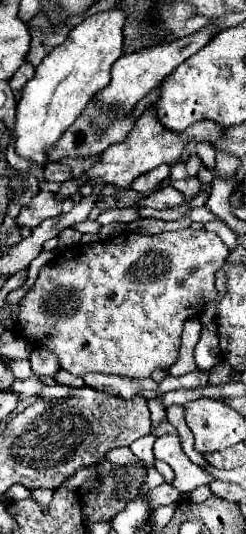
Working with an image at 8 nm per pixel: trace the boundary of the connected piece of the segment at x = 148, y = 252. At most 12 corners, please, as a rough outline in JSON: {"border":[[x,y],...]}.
{"border":[[125,233],[39,269],[17,333],[61,369],[149,377],[229,249]]}

